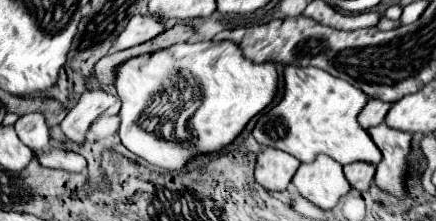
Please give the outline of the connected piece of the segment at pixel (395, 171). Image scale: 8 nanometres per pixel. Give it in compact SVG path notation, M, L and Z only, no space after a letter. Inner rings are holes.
M385 124L373 126L367 132L383 154L383 160L377 164L375 184L393 196L405 196L403 174L407 168L407 154L411 150L411 134L393 130Z

